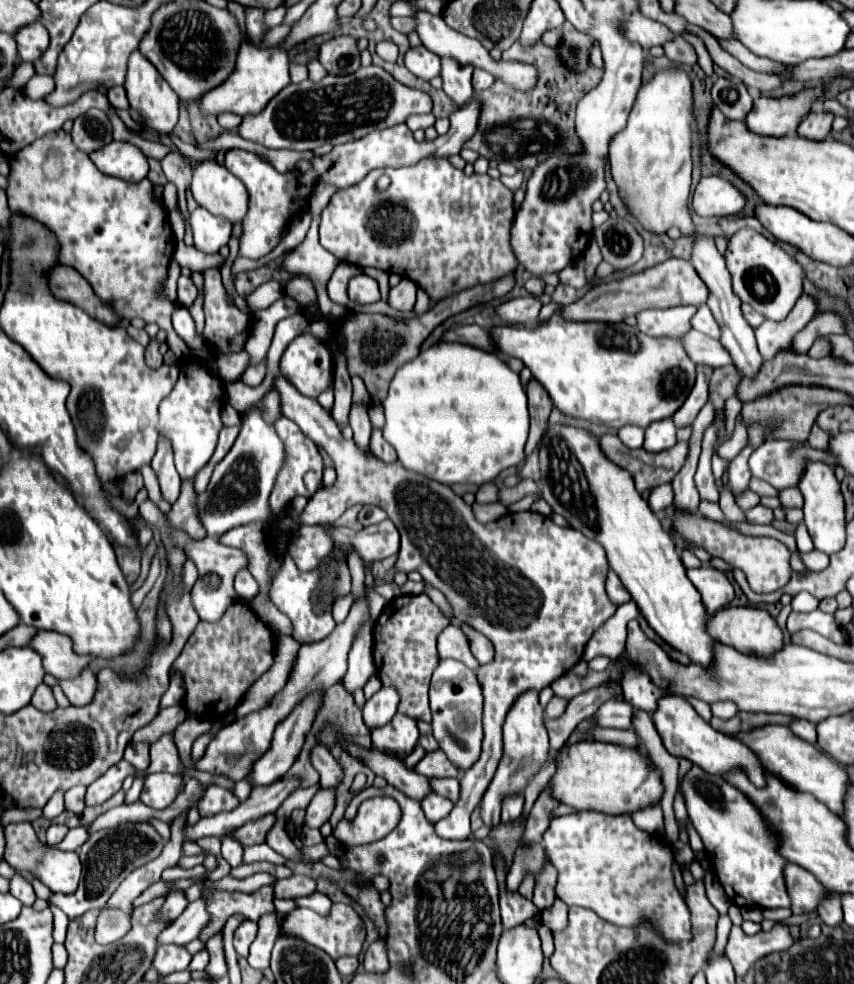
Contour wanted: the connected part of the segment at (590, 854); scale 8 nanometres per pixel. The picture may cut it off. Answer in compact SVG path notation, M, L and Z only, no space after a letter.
M578 811L562 817L554 817L544 833L542 845L558 871L555 892L567 905L580 905L592 909L604 921L620 925L620 927L638 927L644 923L652 923L656 931L660 931L662 939L668 943L686 943L692 939L692 923L690 923L690 909L684 903L682 895L674 885L672 863L674 853L672 845L658 837L638 829L630 815L606 815L596 811Z

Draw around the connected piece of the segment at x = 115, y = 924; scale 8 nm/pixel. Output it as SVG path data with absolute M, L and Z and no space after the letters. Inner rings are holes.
M188 811L180 813L172 825L170 825L170 831L172 831L172 837L170 837L170 843L164 845L164 851L160 853L158 859L154 859L152 863L146 863L144 867L132 871L122 883L120 887L114 891L114 895L108 899L108 903L100 909L100 915L98 915L98 923L96 923L96 941L100 945L108 945L108 943L114 943L118 939L122 939L130 929L132 929L132 913L134 913L134 899L144 891L148 889L152 883L160 881L160 875L164 869L168 867L174 867L178 863L178 859L182 857L182 843L184 843L184 821L186 821L186 815Z

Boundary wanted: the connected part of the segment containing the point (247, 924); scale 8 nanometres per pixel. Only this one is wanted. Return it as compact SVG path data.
M248 919L240 923L240 927L234 933L234 947L236 947L236 953L238 955L248 957L248 947L256 939L256 931L258 931L258 923L248 921Z

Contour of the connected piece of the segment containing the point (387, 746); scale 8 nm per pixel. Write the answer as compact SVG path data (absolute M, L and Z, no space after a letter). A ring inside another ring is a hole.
M396 713L392 721L376 731L372 731L372 743L378 751L396 755L398 759L404 759L412 753L412 749L418 743L418 727L414 719L408 719L408 715Z

